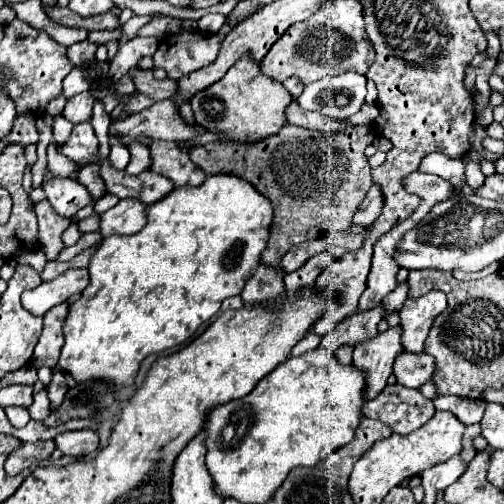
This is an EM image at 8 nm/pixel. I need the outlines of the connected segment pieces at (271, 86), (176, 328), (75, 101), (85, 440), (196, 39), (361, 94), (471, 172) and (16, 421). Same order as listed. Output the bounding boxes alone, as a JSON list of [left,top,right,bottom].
[[191,56,291,144],[57,176,273,388],[63,92,93,124],[55,430,99,456],[153,32,221,80],[297,72,367,120],[463,158,485,190],[7,406,31,426]]

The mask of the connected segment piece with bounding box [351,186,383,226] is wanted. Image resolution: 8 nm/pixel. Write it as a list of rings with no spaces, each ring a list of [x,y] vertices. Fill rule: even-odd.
[[[373,186],[363,204],[359,206],[359,210],[355,212],[353,220],[351,220],[351,226],[369,226],[371,222],[377,220],[379,212],[381,212],[381,206],[383,206],[383,194],[381,194],[381,188],[379,186]]]

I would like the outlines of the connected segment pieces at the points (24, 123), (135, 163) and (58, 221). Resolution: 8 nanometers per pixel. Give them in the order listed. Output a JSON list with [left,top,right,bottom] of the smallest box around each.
[[7,114,39,148],[127,142,151,174],[35,200,71,260]]

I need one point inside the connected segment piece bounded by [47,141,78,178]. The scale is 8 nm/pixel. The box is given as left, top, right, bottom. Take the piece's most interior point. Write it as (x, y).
(60, 166)

